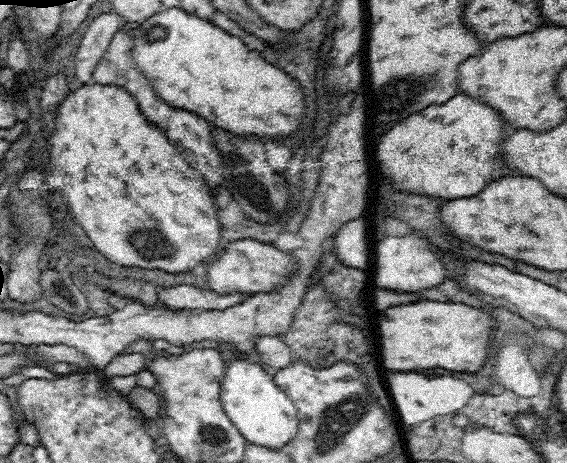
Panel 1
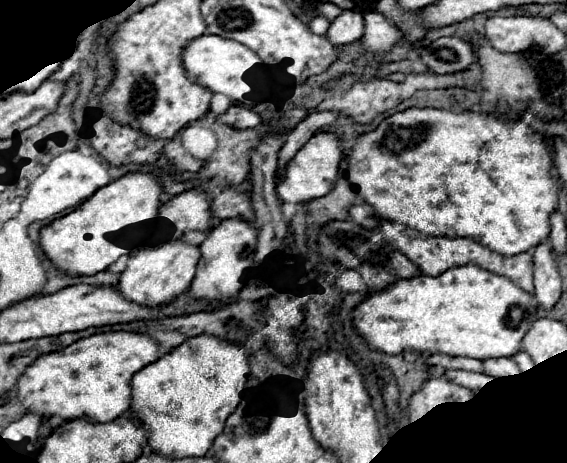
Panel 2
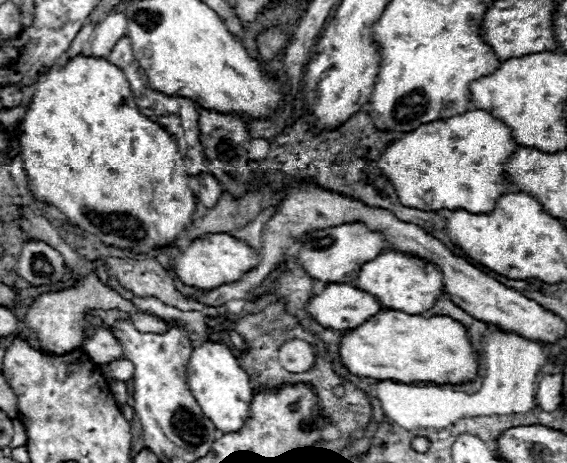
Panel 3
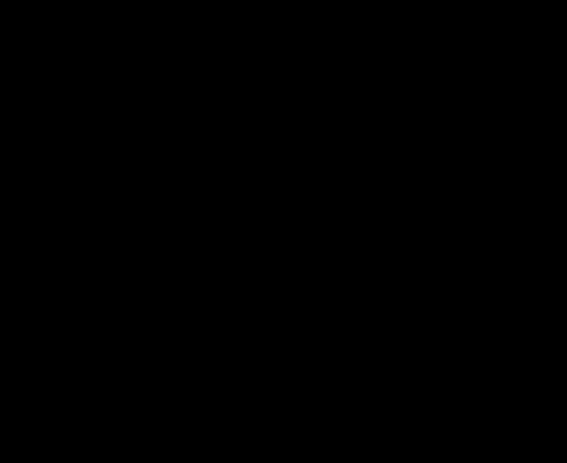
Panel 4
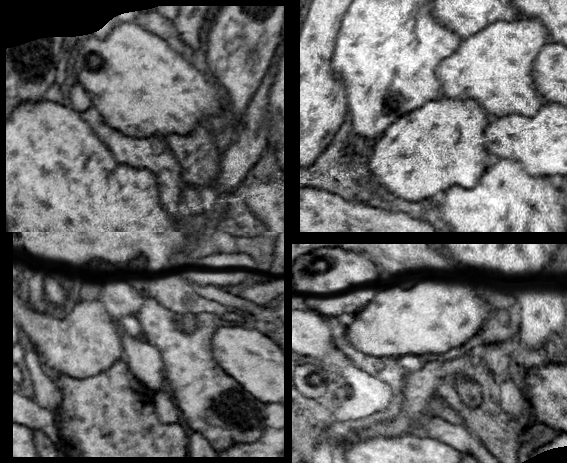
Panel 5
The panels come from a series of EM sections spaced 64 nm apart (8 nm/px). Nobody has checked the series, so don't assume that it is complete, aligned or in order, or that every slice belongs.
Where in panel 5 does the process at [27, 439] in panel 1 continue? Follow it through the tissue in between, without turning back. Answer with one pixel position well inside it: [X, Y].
[26, 411]

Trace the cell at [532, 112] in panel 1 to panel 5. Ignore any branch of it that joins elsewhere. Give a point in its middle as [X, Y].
[495, 68]

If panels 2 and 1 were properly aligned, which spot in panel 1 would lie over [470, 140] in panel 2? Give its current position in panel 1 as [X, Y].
[88, 202]

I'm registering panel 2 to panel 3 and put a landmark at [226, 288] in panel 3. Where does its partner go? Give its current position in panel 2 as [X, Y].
[293, 151]

